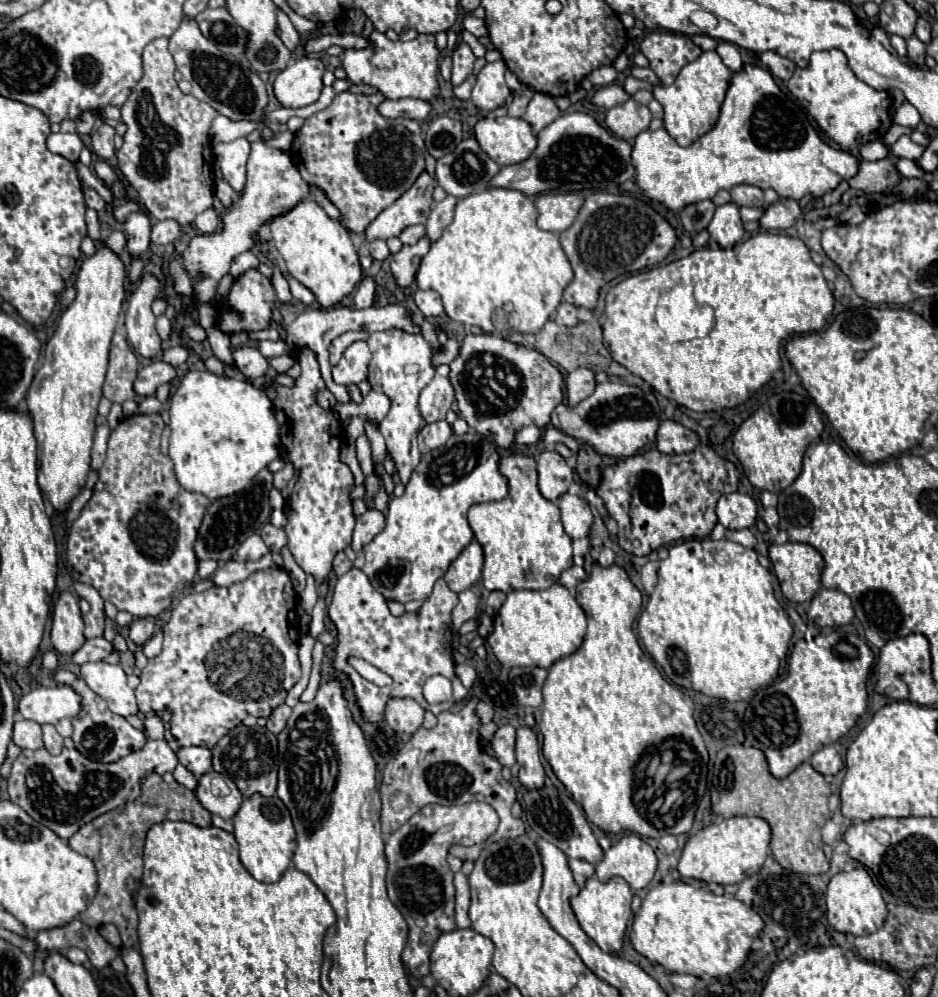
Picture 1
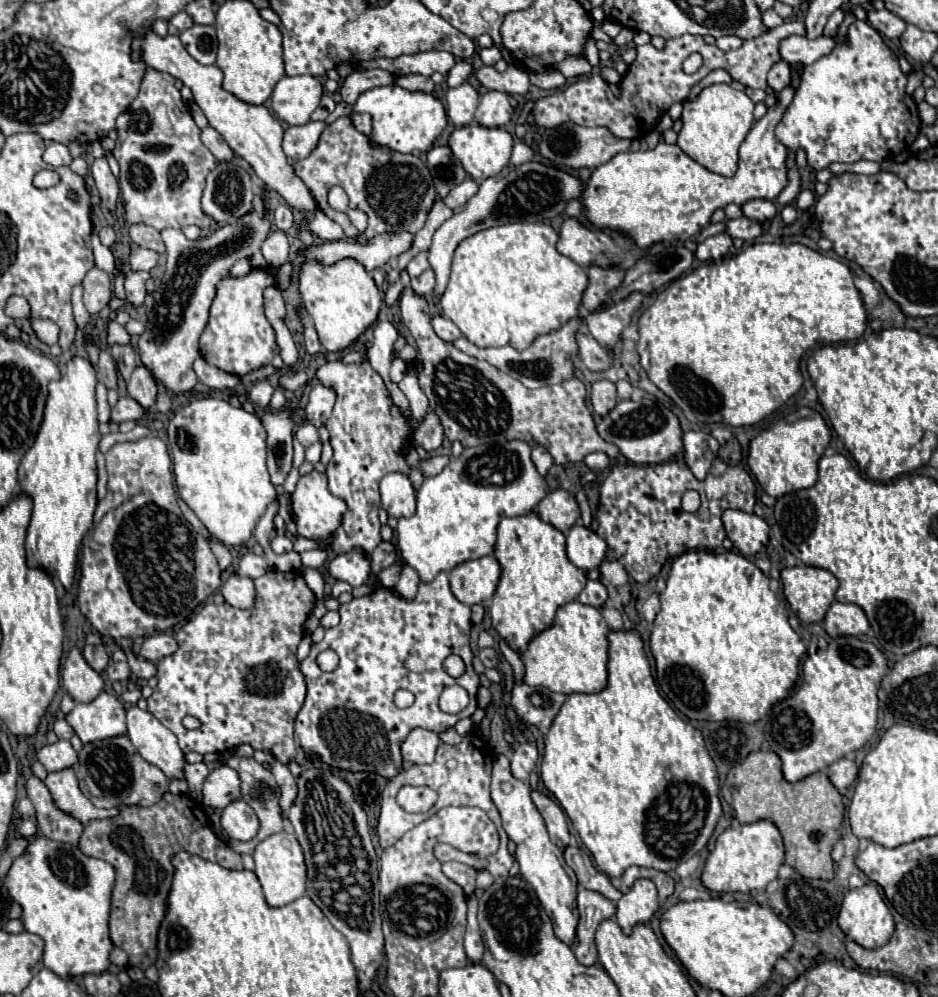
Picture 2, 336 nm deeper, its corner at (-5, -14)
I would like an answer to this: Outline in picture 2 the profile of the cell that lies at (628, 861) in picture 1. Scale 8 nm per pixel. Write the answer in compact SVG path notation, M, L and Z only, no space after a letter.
M637 879L629 893L617 901L615 919L625 933L631 933L633 925L649 923L651 915L657 911L657 887L651 879Z

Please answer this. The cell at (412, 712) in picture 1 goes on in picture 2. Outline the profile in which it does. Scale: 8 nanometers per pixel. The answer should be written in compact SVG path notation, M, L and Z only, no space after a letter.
M413 729L401 745L403 759L409 763L415 763L415 765L433 763L435 749L439 743L441 743L441 739L437 733L433 733L429 729Z

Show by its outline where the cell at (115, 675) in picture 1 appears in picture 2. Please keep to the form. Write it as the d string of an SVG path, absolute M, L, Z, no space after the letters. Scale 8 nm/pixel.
M137 705L127 707L125 717L127 717L127 735L135 745L137 753L145 761L157 765L167 775L167 779L173 777L183 779L185 761L175 735L167 727L163 727L155 719L155 715L139 709Z

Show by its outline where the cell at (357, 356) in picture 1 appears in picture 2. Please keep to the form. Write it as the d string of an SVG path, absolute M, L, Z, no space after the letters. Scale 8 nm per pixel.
M323 385L313 387L309 403L305 407L307 421L317 427L323 425L331 417L333 405L335 405L335 391L331 391L331 387L323 387Z

